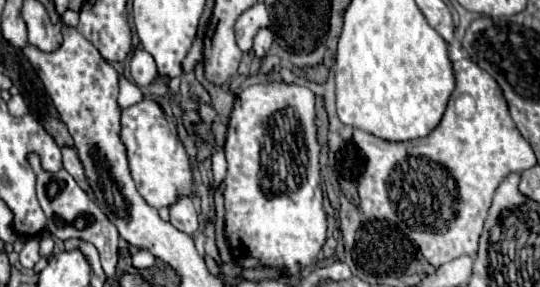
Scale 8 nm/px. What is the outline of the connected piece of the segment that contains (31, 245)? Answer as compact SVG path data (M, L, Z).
M29 239L25 243L25 247L23 247L23 251L19 253L19 261L21 261L21 265L25 269L33 269L39 259L41 259L39 257L39 241L37 239Z

